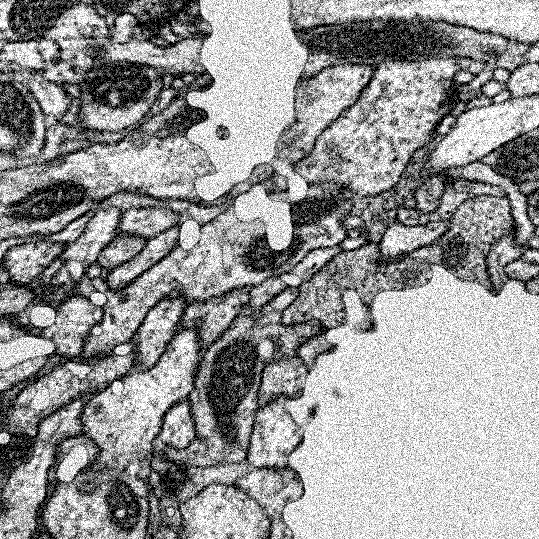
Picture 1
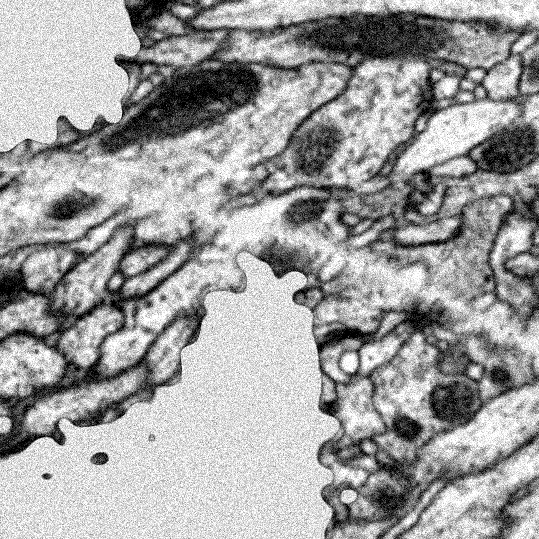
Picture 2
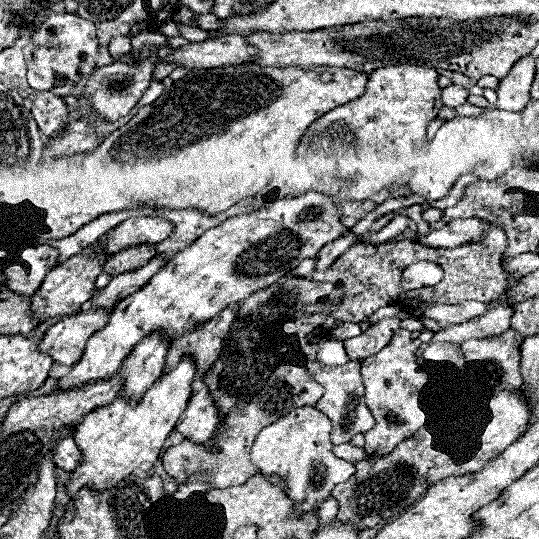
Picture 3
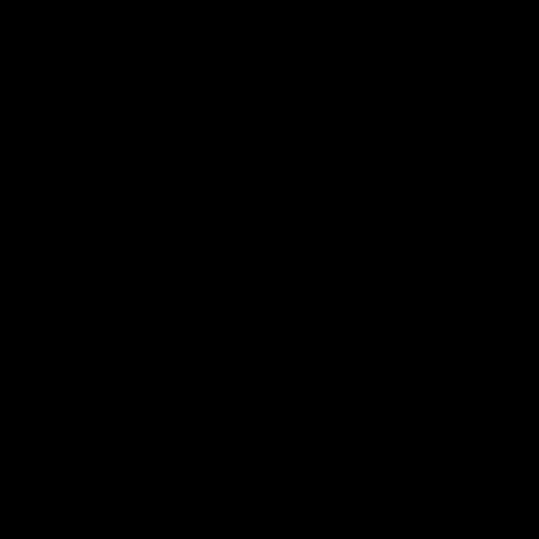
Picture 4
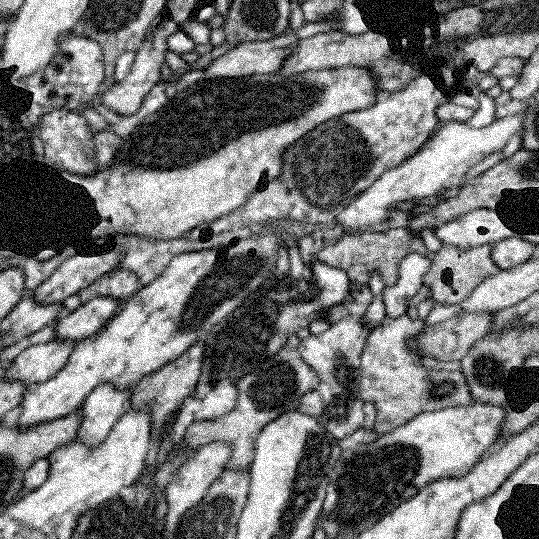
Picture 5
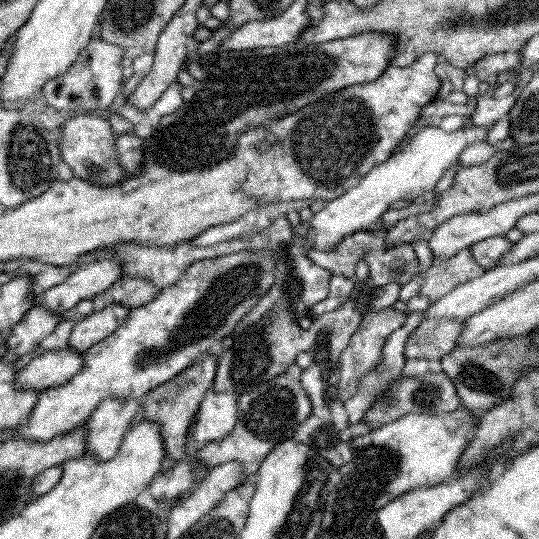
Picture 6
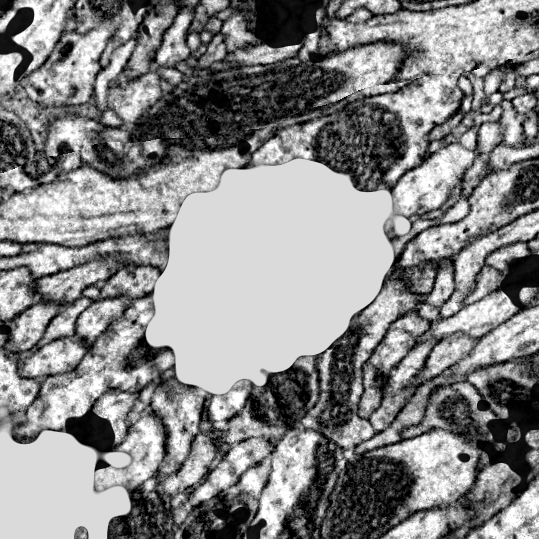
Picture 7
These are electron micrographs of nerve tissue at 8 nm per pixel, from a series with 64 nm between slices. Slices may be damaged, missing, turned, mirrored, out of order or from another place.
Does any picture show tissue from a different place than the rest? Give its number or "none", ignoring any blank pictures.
none

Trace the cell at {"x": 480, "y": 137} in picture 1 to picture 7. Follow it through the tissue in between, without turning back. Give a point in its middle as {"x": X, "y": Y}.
{"x": 422, "y": 190}

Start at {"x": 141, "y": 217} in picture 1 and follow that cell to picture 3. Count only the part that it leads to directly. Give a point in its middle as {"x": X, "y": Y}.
{"x": 136, "y": 230}

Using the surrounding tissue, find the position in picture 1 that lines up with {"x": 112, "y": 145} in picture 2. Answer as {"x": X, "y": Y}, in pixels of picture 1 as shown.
{"x": 135, "y": 149}

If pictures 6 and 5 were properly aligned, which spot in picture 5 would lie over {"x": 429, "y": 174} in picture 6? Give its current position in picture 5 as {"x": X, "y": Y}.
{"x": 445, "y": 175}

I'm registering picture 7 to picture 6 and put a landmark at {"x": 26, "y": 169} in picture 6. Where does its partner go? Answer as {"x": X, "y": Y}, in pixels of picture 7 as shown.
{"x": 2, "y": 159}

